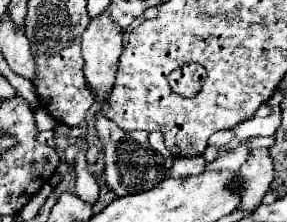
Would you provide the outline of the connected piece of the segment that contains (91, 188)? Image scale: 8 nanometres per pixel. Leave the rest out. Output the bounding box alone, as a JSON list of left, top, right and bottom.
[75,150,99,205]

